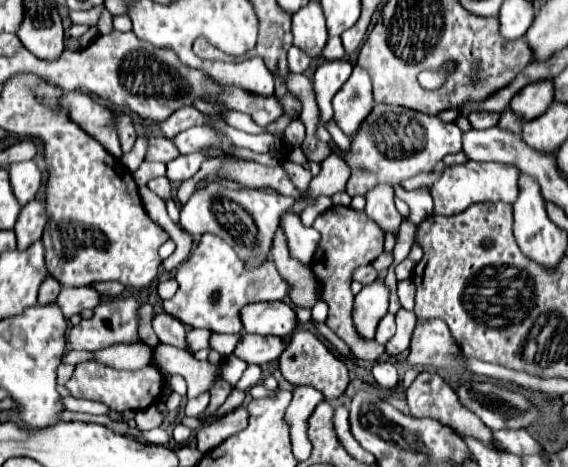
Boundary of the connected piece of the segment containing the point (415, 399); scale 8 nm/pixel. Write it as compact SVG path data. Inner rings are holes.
M419 372L419 376L413 380L413 384L407 388L407 402L409 402L409 408L411 408L411 416L417 416L417 418L435 418L447 426L451 426L455 432L459 434L465 434L465 436L475 436L479 438L481 442L485 444L493 444L493 446L499 446L493 438L491 438L491 430L471 412L467 410L459 396L449 388L449 384L435 372Z

